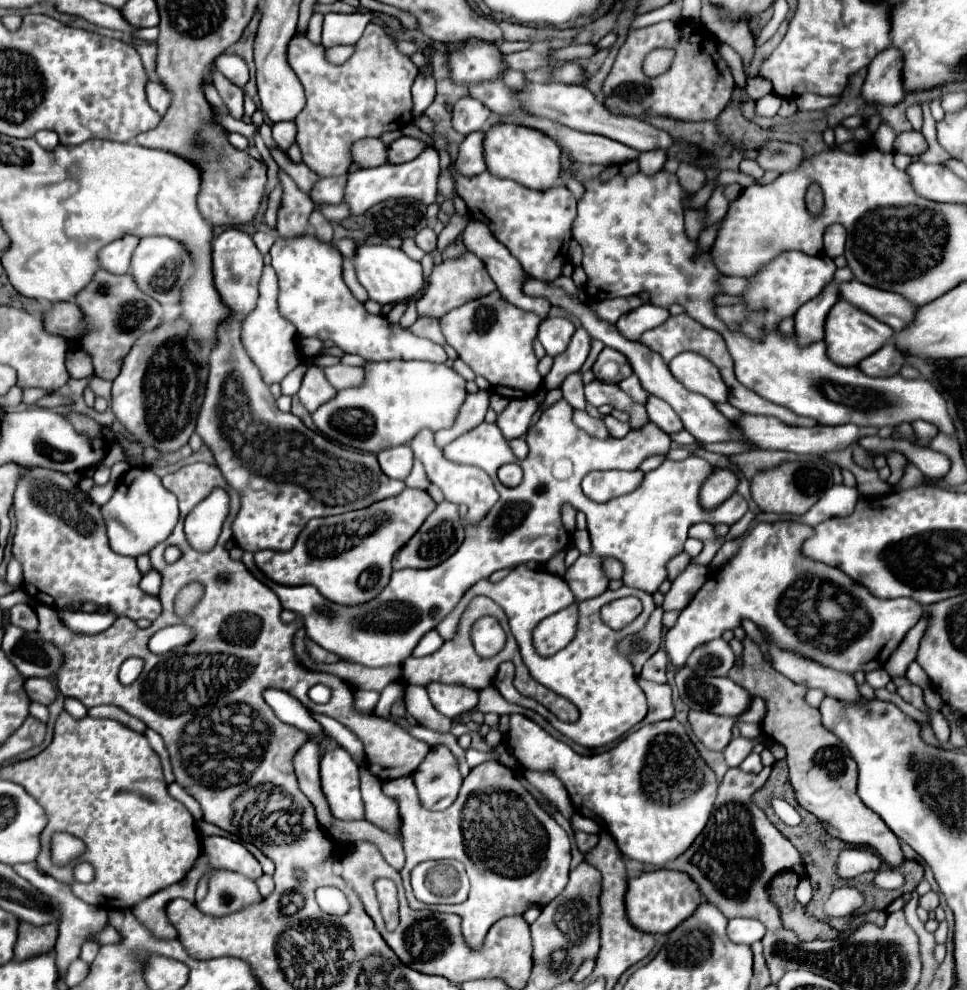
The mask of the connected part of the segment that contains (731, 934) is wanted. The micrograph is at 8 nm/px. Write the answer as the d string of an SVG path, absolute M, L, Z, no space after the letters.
M732 918L728 922L728 928L726 928L728 938L736 944L758 942L758 940L762 940L764 932L766 932L764 926L758 920L752 920L752 918Z

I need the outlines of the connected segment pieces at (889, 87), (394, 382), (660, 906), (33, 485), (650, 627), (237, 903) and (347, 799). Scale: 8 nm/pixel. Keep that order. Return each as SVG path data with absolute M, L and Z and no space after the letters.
M882 50L868 66L868 76L862 86L862 100L876 106L896 106L904 100L902 80L900 80L902 58L898 50Z
M368 360L362 370L364 382L354 388L338 390L332 400L324 402L312 414L312 420L326 438L372 454L408 444L422 428L428 428L430 432L450 428L468 396L466 380L446 364Z
M654 870L644 872L638 878L628 882L626 892L626 916L634 928L648 934L668 934L682 920L692 916L692 912L700 904L700 892L694 882L690 882L688 874L674 870Z
M30 468L16 488L14 512L16 512L16 534L12 538L12 556L20 562L24 570L22 588L26 590L28 596L58 610L70 606L72 602L78 604L92 602L100 610L108 610L118 616L128 616L132 620L140 618L156 620L160 616L162 612L160 600L140 590L142 574L134 558L110 550L100 506L92 504L90 498L86 498L86 494L80 492L78 486L66 474L58 474L54 470Z
M656 608L648 620L648 624L632 634L632 636L626 636L624 640L618 642L618 650L620 654L624 654L632 664L640 666L644 664L658 648L660 648L660 642L662 642L662 608Z
M220 870L210 876L210 892L208 889L206 897L197 906L210 916L226 916L256 902L262 902L262 896L250 878Z
M332 748L322 758L322 790L336 818L358 820L364 816L358 764L344 748Z

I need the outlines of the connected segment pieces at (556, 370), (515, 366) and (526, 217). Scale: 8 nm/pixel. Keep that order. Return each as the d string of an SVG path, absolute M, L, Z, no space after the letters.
M578 328L574 332L568 348L562 354L554 356L554 364L552 364L552 370L548 372L548 376L544 378L544 386L548 390L558 388L566 380L566 376L578 372L588 356L588 350L590 350L590 334L586 334L584 328Z
M498 290L454 308L440 318L446 344L458 352L458 356L474 370L474 374L484 376L492 384L492 390L504 398L532 396L542 384L542 376L536 370L538 358L532 348L538 324L540 318L536 314L510 306L498 294Z
M452 166L450 172L470 214L488 224L490 232L510 250L526 274L540 280L554 280L560 276L560 270L568 260L566 246L572 238L572 222L576 218L576 200L566 186L560 184L538 192L528 190L518 182L496 178L490 172L482 172L474 178L456 174Z

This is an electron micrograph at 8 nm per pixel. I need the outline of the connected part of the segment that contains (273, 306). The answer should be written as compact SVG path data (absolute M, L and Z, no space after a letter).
M264 266L262 278L260 278L260 298L256 308L242 320L242 342L246 348L246 354L250 356L250 360L258 366L262 380L270 386L274 382L280 382L292 368L296 368L302 362L302 352L298 346L298 336L294 342L294 326L290 322L286 322L286 318L282 318L278 314L278 278L272 266Z

